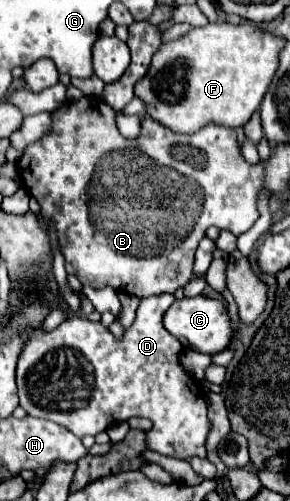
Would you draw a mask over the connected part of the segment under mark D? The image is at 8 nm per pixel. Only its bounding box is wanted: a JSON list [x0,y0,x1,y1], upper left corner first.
[17,295,209,459]

